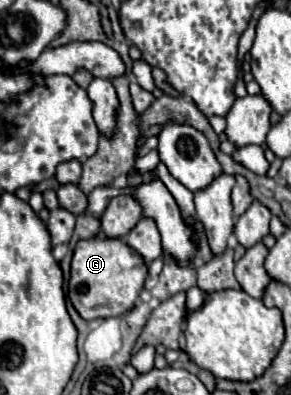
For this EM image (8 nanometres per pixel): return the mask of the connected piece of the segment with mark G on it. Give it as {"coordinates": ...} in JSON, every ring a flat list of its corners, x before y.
{"coordinates":[[95,236,81,240,75,246,69,280,69,300,83,320,121,316,135,304,143,282,147,278,147,264,123,240]]}

